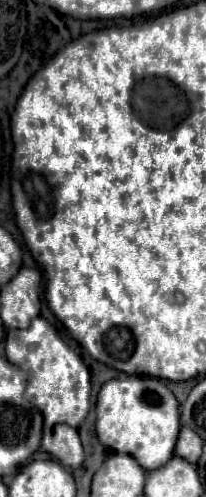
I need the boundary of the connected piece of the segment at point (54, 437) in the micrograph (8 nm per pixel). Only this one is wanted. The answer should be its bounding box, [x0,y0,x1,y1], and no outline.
[41,425,85,469]

